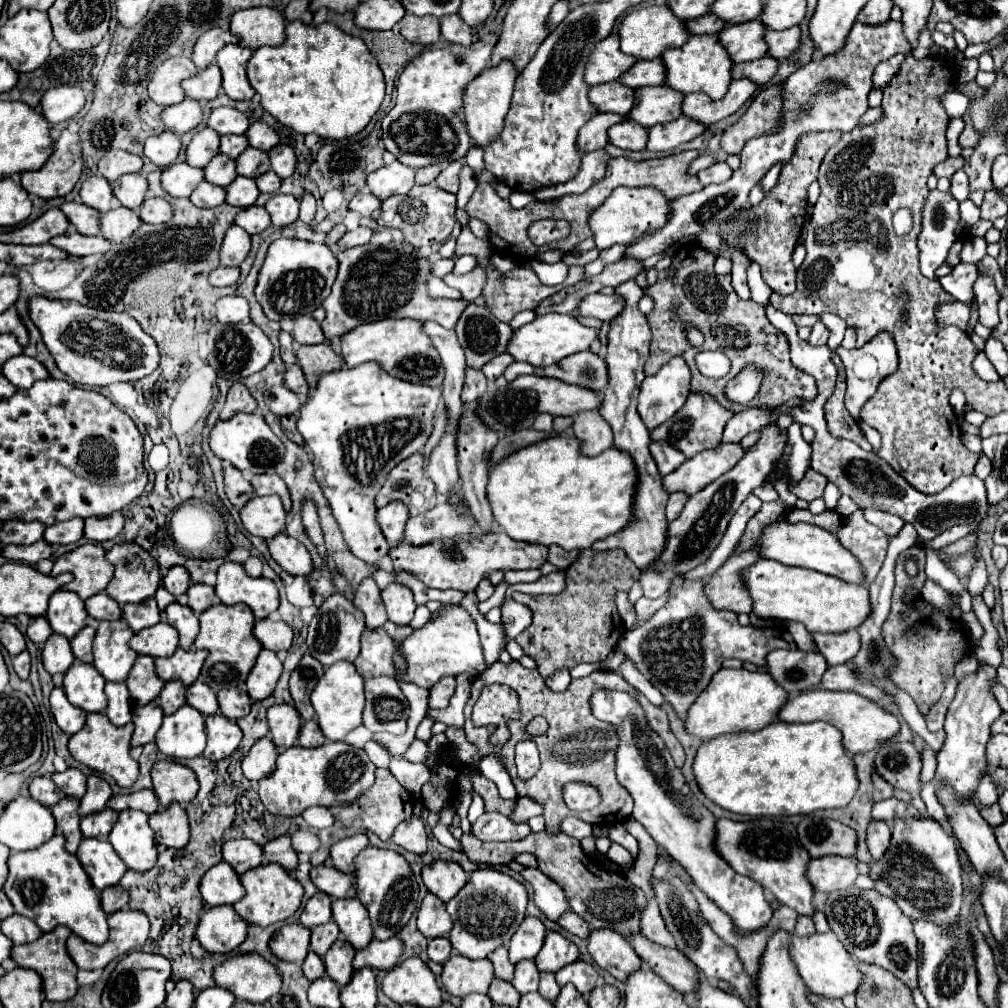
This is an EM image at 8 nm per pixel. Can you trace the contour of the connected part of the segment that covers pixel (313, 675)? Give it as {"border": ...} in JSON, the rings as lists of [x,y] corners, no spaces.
{"border":[[[303,654],[299,666],[293,670],[293,674],[289,678],[291,698],[293,698],[295,708],[297,708],[297,712],[303,720],[313,720],[315,718],[315,710],[311,708],[309,694],[317,686],[323,672],[325,672],[325,668],[311,654]]]}

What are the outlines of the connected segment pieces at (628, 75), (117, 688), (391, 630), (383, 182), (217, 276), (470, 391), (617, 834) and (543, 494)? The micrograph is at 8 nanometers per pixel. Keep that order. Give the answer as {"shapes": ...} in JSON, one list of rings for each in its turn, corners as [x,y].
{"shapes":[[[[639,60],[627,72],[623,72],[623,76],[619,76],[619,82],[629,88],[661,84],[663,82],[663,62],[661,60]]],[[[107,682],[105,684],[105,694],[109,698],[109,706],[107,706],[107,718],[111,720],[111,724],[115,726],[123,726],[127,722],[131,722],[131,696],[125,684],[119,682]]],[[[387,621],[383,625],[383,628],[386,630],[388,635],[394,641],[405,640],[415,630],[415,629],[411,628],[409,625],[399,626],[399,625],[393,624],[393,622],[391,622],[391,621]]],[[[395,160],[393,164],[371,172],[371,176],[367,176],[367,186],[379,200],[395,194],[407,194],[415,186],[415,170]]],[[[219,266],[209,272],[209,282],[213,286],[233,286],[237,282],[237,278],[239,278],[239,268]]],[[[467,368],[467,372],[465,372],[465,384],[463,384],[463,394],[461,394],[463,404],[475,402],[479,396],[483,396],[485,390],[487,390],[487,378],[483,376],[483,372]]],[[[619,822],[619,824],[613,824],[613,826],[609,826],[609,838],[611,840],[615,840],[617,844],[621,844],[621,846],[625,846],[633,856],[637,856],[637,852],[639,852],[639,846],[637,846],[637,840],[623,828],[623,824]]],[[[565,432],[541,442],[529,444],[489,470],[489,484],[487,484],[487,500],[493,510],[493,518],[501,526],[505,534],[513,540],[521,542],[535,542],[535,544],[557,544],[565,550],[575,548],[591,548],[597,538],[611,536],[625,528],[631,522],[631,506],[635,494],[635,464],[631,464],[631,456],[619,452],[617,448],[609,448],[601,452],[601,456],[583,456],[579,452],[579,440]]]]}

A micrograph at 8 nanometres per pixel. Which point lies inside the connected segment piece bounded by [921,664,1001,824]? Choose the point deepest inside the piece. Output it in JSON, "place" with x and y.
{"place":[960,761]}

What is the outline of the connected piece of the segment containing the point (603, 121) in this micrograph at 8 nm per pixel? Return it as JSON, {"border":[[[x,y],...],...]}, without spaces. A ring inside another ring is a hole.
{"border":[[[595,114],[591,120],[587,120],[583,124],[583,128],[579,130],[577,136],[577,148],[583,152],[593,152],[603,148],[609,140],[607,140],[607,128],[611,124],[621,122],[621,116],[615,114]]]}

